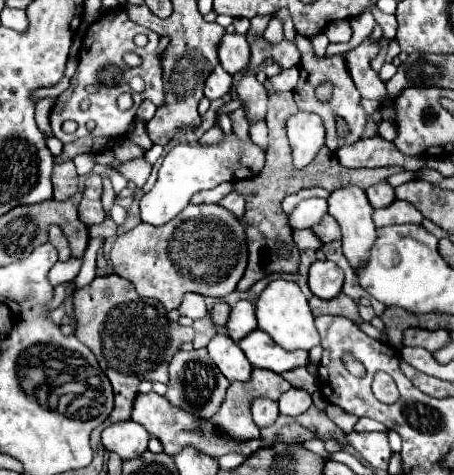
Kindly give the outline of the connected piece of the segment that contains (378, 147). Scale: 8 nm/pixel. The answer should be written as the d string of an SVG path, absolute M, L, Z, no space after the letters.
M374 136L360 138L356 144L342 146L336 152L340 164L344 168L380 168L380 166L402 166L404 170L420 170L424 166L424 158L404 156L394 148L392 142Z

